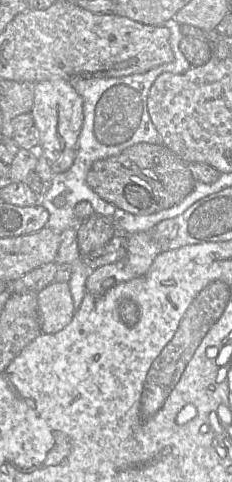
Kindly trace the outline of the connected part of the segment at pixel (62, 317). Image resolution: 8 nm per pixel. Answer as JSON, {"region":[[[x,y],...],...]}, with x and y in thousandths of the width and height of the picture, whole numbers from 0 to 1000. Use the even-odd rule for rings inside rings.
{"region":[[[228,583],[164,610],[172,678],[185,693],[276,683],[328,647],[289,585]]]}

